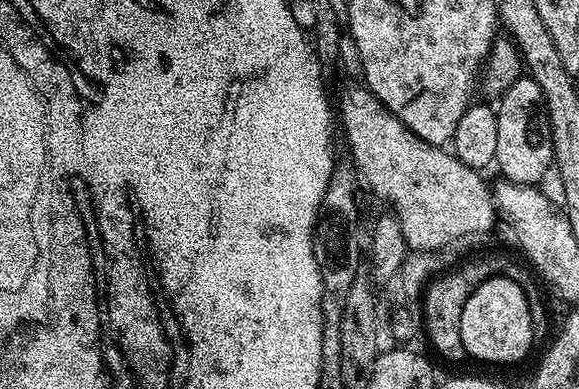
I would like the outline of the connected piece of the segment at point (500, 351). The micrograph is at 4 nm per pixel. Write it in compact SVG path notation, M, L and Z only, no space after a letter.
M492 276L466 298L460 319L462 346L469 357L488 364L516 364L528 356L534 341L532 305L524 287L505 276Z

